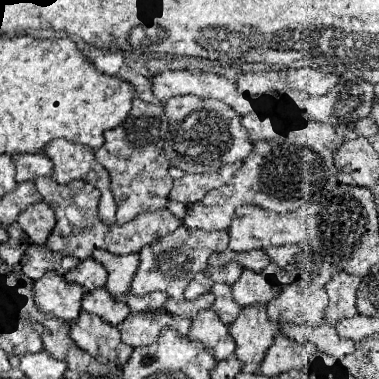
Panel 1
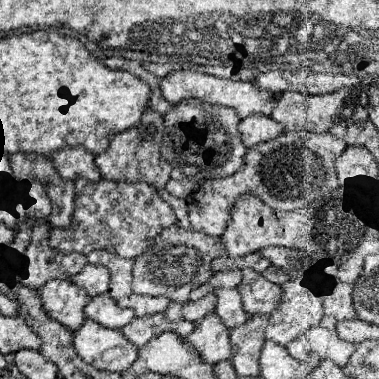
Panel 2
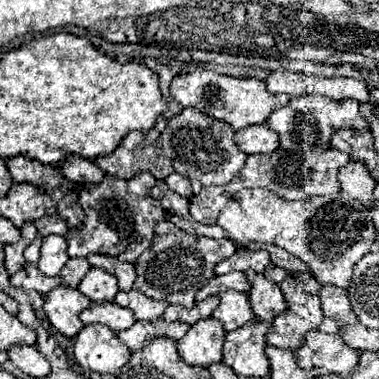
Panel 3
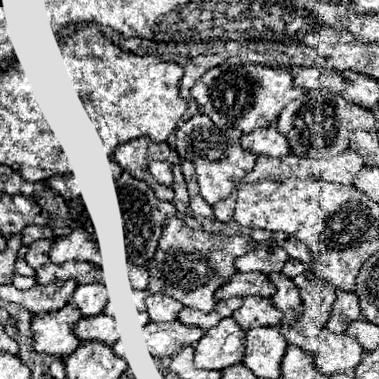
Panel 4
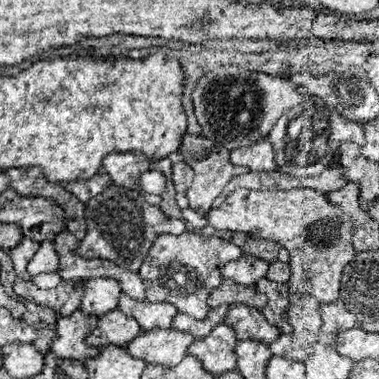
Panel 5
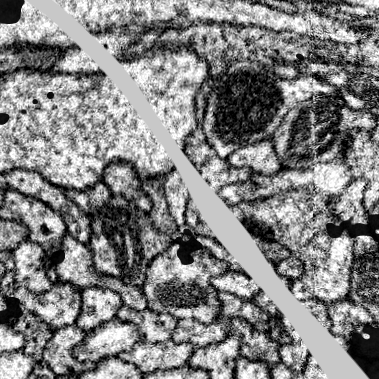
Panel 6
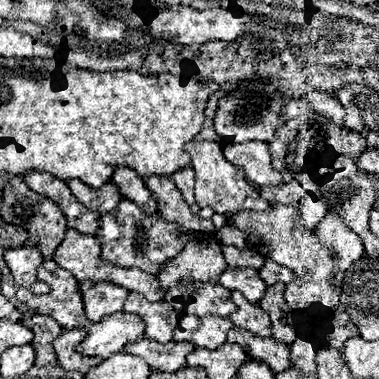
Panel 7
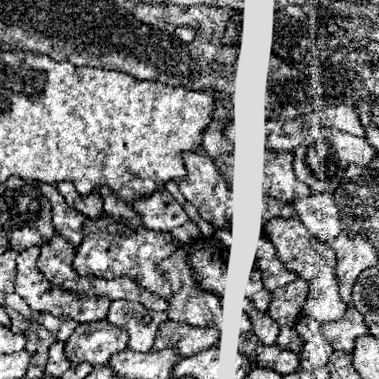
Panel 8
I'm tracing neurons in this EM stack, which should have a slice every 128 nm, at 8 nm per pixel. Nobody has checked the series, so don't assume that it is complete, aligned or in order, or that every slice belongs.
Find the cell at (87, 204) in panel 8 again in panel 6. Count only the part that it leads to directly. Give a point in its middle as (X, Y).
(89, 201)

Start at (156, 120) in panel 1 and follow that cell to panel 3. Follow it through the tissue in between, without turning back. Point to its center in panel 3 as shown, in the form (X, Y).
(139, 153)

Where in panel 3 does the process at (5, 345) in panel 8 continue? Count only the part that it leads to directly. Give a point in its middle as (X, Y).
(6, 330)

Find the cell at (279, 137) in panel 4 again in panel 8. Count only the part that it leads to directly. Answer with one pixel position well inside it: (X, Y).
(272, 172)

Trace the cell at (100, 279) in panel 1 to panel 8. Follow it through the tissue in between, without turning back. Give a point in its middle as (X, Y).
(32, 286)

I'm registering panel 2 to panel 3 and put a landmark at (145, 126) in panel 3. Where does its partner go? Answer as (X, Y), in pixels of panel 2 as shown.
(145, 127)

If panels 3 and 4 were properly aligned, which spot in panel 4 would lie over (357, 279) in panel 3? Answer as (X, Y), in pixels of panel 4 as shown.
(372, 273)

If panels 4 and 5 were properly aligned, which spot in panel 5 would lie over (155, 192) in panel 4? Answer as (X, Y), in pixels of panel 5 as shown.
(144, 196)

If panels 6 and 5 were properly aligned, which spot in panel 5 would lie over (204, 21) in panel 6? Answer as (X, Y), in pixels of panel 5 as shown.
(197, 35)

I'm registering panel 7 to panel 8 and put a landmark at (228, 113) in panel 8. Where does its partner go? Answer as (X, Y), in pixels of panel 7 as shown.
(239, 111)

